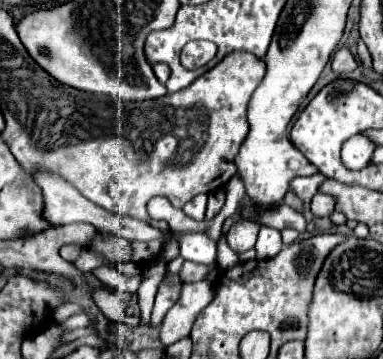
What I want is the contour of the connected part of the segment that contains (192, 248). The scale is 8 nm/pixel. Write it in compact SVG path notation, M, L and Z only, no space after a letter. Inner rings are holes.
M183 232L179 238L179 250L185 260L207 266L217 262L216 243L205 232Z

